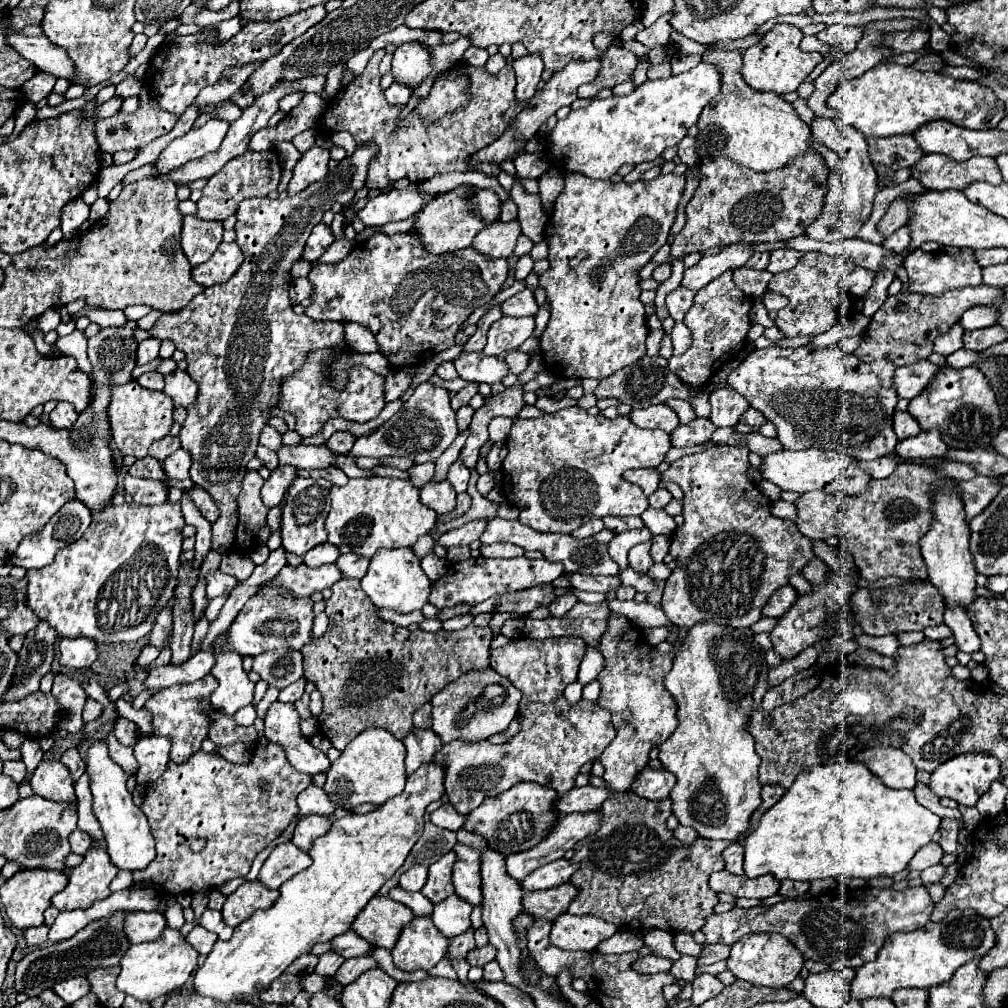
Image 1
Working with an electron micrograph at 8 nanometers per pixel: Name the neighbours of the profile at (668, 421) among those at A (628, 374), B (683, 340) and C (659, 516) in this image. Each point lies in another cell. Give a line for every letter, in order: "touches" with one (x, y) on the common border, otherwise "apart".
A: touches (649, 406)
B: apart
C: apart

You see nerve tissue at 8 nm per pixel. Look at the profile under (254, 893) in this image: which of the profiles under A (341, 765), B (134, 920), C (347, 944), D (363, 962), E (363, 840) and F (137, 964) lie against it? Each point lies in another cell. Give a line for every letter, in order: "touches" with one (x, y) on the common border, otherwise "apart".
A: apart
B: apart
C: apart
D: apart
E: touches (258, 909)
F: apart

